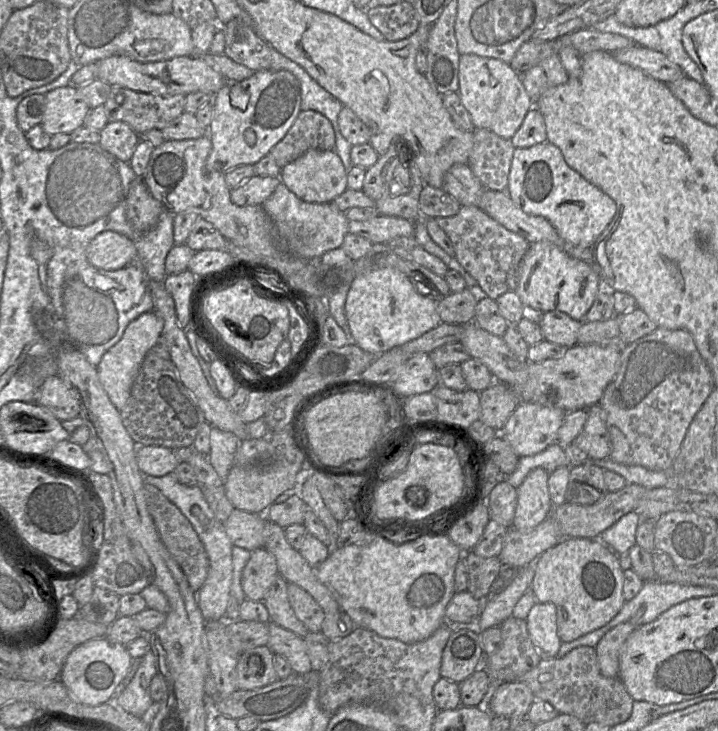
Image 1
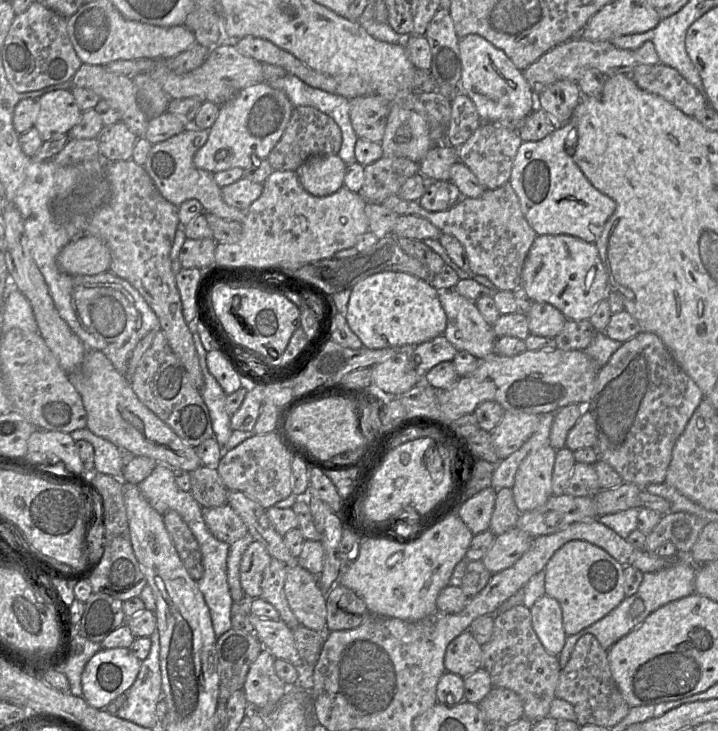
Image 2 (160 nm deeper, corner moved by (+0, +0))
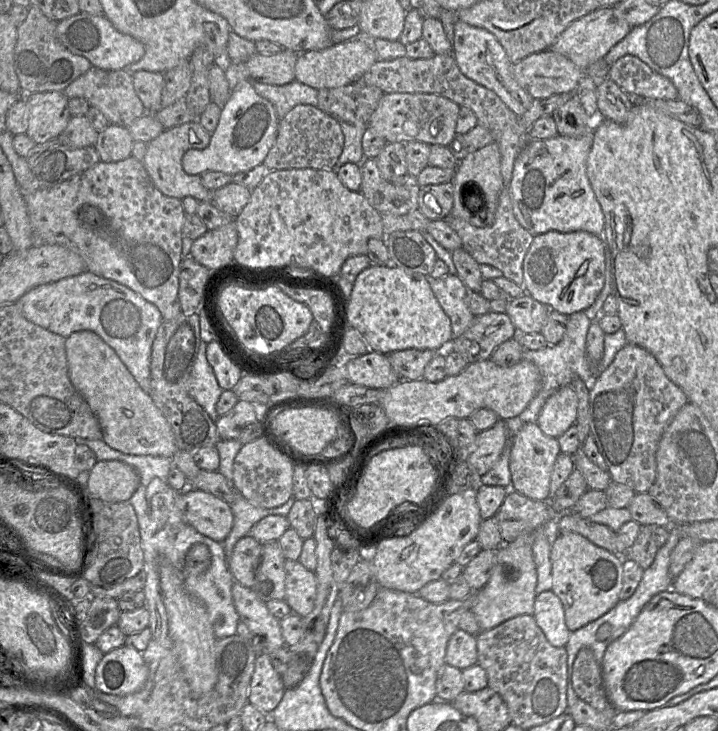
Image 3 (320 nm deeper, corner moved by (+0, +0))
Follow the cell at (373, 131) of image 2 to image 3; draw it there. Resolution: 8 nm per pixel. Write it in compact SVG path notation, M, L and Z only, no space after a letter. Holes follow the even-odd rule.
M385 93L370 117L367 128L372 128L387 143L419 141L429 145L448 146L456 135L456 124L460 106L454 101L437 94L428 93Z

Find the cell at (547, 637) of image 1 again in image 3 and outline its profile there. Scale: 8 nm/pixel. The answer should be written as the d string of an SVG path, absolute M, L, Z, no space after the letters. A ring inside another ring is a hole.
M551 590L536 595L532 616L550 645L565 647L571 632L565 624L562 603Z

